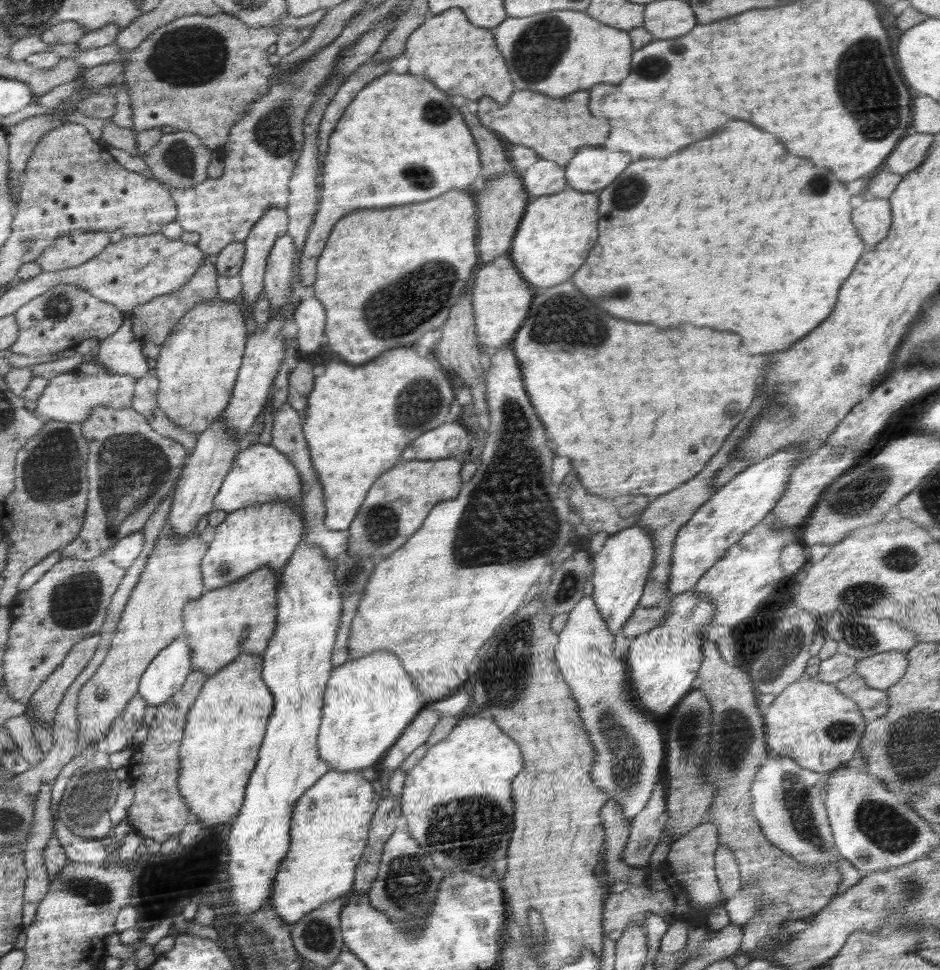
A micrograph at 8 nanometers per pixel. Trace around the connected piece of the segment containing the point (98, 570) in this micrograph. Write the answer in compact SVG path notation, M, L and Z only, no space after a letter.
M106 553L93 560L62 558L28 590L19 591L9 605L13 619L2 665L3 684L16 702L28 705L39 686L63 664L67 654L87 636L98 634L124 576L126 570L116 566Z

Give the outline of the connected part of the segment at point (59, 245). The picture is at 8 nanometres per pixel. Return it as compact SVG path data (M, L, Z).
M70 230L69 234L63 234L53 241L35 261L44 272L80 266L108 246L109 235L105 230Z

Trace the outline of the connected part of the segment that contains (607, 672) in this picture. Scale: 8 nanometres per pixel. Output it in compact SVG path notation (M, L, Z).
M584 596L568 613L567 623L558 633L554 655L555 663L562 672L564 682L570 687L571 697L577 702L580 720L587 732L587 740L591 742L595 750L589 777L600 790L609 796L608 799L611 798L621 806L624 818L631 821L646 806L658 782L658 774L660 774L660 766L664 758L664 746L662 746L662 738L654 722L656 718L641 711L631 695L632 688L630 685L627 686L627 676L629 676L627 662L624 656L614 655L615 638L612 635L607 622L595 605L595 600L590 596Z

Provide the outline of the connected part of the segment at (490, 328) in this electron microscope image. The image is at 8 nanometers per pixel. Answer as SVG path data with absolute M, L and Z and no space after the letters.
M508 254L484 264L479 263L473 271L471 282L471 303L479 342L490 347L490 352L511 345L528 316L527 312L534 297L533 287L525 281Z

